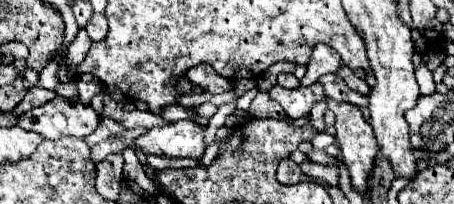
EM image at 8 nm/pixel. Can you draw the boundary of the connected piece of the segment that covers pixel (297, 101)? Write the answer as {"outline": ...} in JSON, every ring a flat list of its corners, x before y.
{"outline":[[313,83,309,87,299,85,297,89,283,89,281,85,273,85,269,89,269,95,285,109,285,113,291,119,299,119,299,117,309,115,311,107,315,103,319,103,321,99,325,99,321,83]]}

